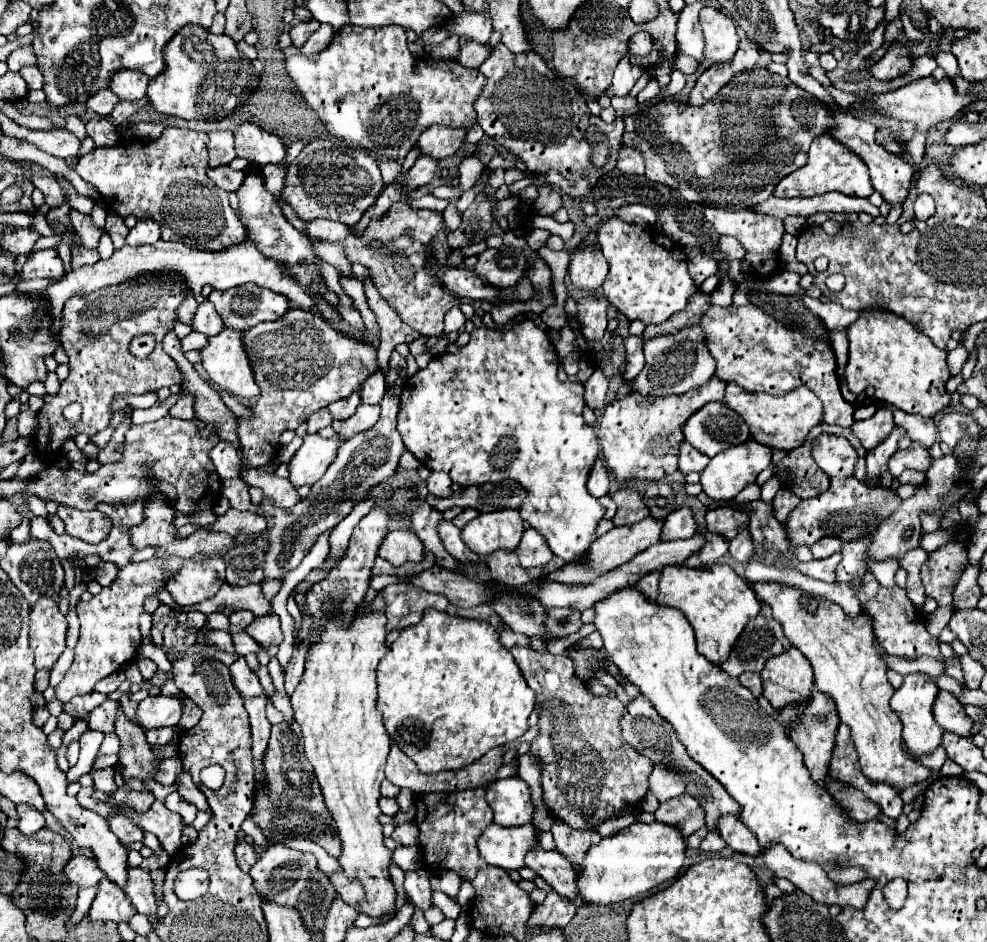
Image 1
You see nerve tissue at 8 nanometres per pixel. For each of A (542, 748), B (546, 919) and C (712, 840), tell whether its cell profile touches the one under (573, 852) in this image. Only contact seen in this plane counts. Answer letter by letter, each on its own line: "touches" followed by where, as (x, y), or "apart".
A: touches (572, 826)
B: apart
C: apart

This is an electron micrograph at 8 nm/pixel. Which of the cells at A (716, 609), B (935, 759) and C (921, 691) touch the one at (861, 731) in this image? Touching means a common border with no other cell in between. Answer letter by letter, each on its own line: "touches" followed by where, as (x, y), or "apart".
A: touches (755, 594)
B: touches (926, 767)
C: touches (902, 728)

